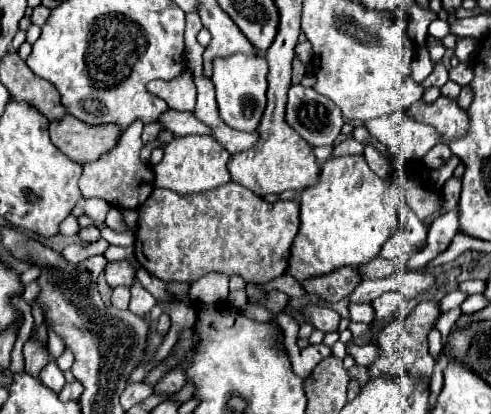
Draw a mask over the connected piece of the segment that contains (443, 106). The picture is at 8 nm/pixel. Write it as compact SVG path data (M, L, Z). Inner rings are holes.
M439 96L431 104L417 100L407 108L407 112L413 120L435 128L445 144L459 140L469 132L469 114L457 104L457 98Z

